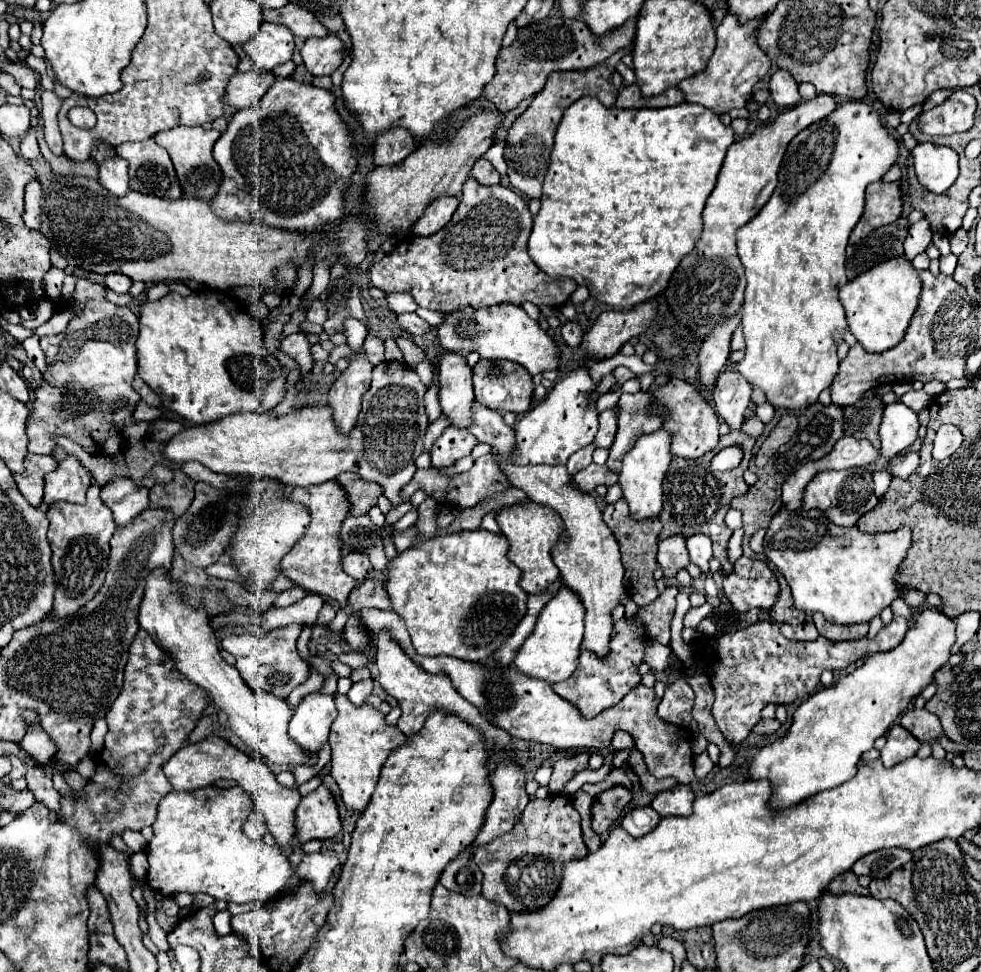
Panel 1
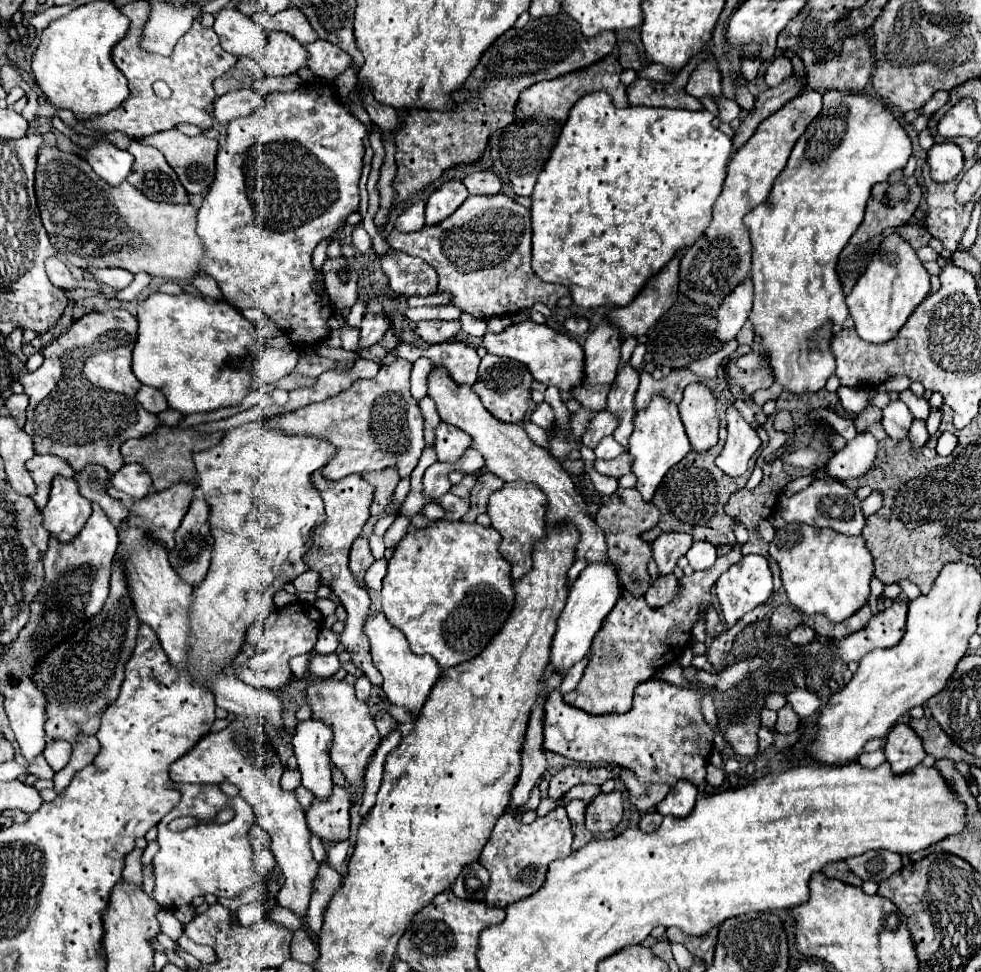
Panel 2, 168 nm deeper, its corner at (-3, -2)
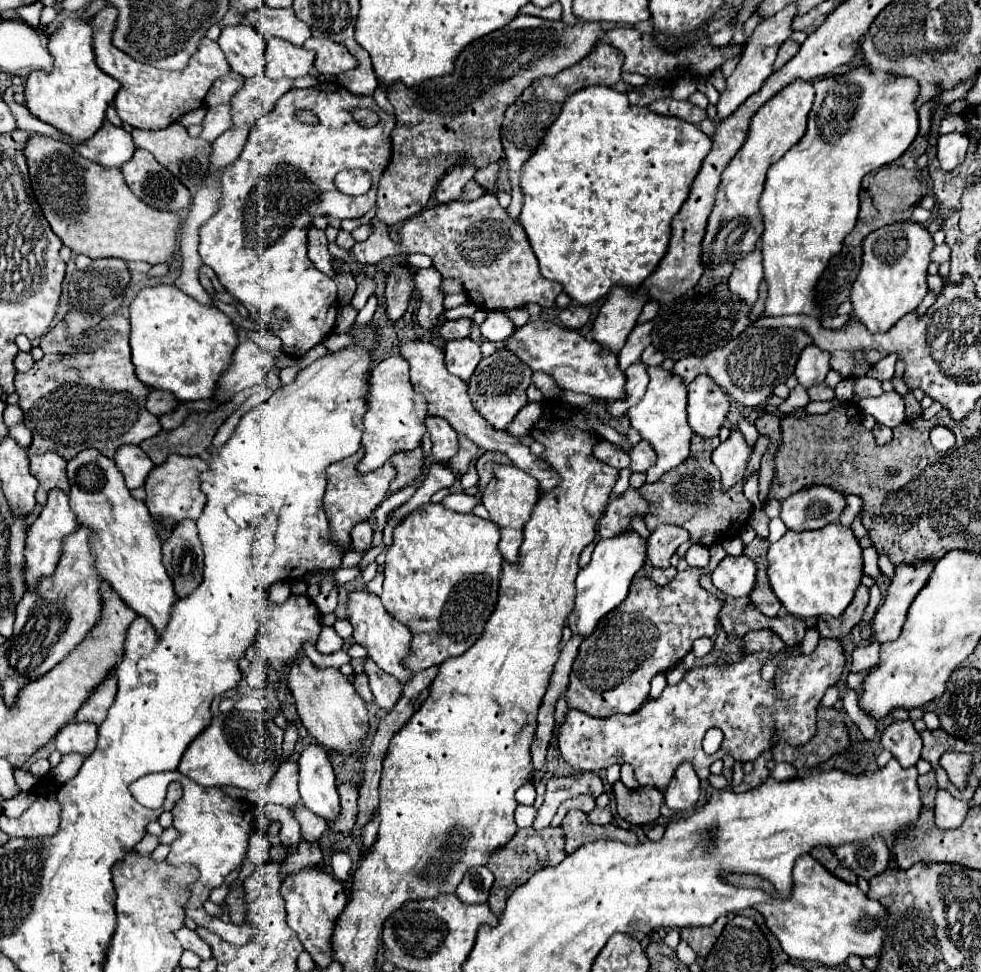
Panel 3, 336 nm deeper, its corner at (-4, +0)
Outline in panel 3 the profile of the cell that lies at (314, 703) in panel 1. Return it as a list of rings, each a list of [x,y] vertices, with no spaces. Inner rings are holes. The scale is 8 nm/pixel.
[[[308,745],[302,751],[298,765],[302,803],[326,823],[332,823],[340,813],[340,797],[326,751],[318,745]]]

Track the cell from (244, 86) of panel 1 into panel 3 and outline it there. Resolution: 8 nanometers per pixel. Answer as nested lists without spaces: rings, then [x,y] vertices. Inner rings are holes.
[[[216,105],[206,111],[206,117],[202,121],[202,133],[200,137],[206,141],[214,141],[218,135],[228,131],[232,127],[232,117],[230,117],[230,105]]]

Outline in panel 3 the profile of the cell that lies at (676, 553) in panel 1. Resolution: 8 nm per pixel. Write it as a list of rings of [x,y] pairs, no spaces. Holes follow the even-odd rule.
[[[660,525],[648,539],[648,559],[654,567],[670,567],[670,557],[676,553],[678,545],[688,541],[690,535],[686,529],[676,525]]]

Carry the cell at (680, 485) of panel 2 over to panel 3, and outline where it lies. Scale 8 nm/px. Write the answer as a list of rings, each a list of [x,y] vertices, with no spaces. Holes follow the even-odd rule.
[[[692,435],[690,441],[690,455],[688,459],[670,469],[666,477],[660,477],[656,483],[644,483],[638,493],[648,501],[648,511],[644,515],[648,531],[654,531],[660,523],[668,525],[680,525],[690,533],[690,539],[700,545],[714,545],[722,543],[724,539],[730,539],[740,533],[742,525],[750,519],[752,505],[742,493],[742,485],[746,479],[736,483],[726,493],[720,491],[720,473],[712,465],[712,451],[720,445],[718,437],[706,439]]]

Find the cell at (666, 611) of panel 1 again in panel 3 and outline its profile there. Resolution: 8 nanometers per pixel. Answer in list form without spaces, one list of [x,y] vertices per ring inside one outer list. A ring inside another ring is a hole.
[[[674,567],[654,569],[654,571],[652,571],[652,581],[654,581],[656,585],[666,585],[666,583],[670,583],[670,581],[674,579],[674,575],[676,575],[676,569],[674,569]]]

